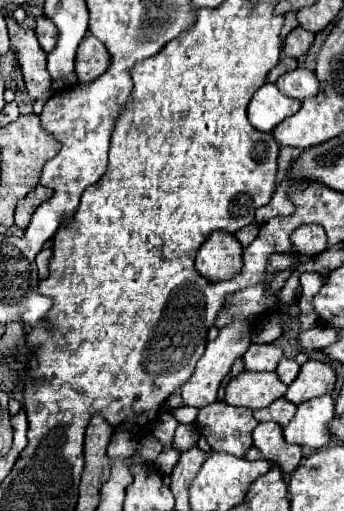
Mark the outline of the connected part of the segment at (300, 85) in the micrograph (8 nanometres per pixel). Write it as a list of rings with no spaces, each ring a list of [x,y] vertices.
[[[296,68],[292,72],[286,72],[284,76],[280,76],[276,80],[276,86],[280,88],[282,94],[296,98],[300,102],[316,96],[316,92],[318,92],[318,80],[316,80],[314,72],[310,72],[306,68]]]

